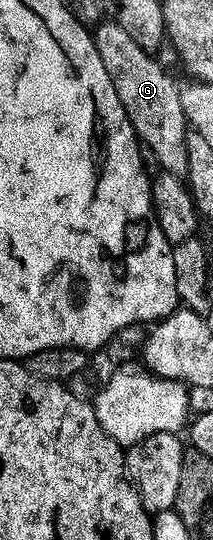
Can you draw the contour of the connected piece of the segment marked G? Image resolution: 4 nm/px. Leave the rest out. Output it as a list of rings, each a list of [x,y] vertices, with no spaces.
[[[102,21],[93,28],[94,44],[112,77],[116,97],[128,113],[128,121],[137,133],[139,142],[155,154],[159,168],[169,175],[183,178],[188,167],[187,139],[188,124],[183,105],[180,103],[179,84],[175,84],[167,71],[146,51],[132,41],[131,35],[113,21]]]

